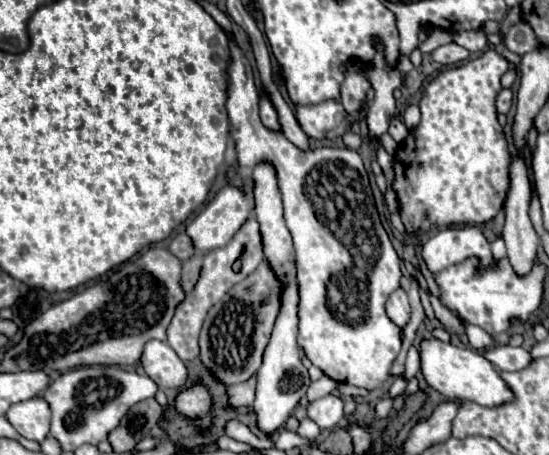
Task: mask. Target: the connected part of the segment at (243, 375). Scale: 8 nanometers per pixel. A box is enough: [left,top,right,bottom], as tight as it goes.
[199,260,283,386]

